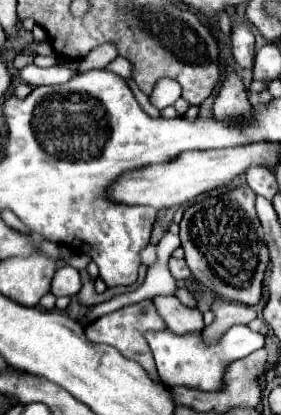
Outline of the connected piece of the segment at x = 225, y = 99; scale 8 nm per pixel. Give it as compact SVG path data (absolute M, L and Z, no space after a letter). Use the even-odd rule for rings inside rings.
M228 72L214 102L214 116L216 118L244 118L248 110L252 110L252 106L248 102L242 80L234 72Z

